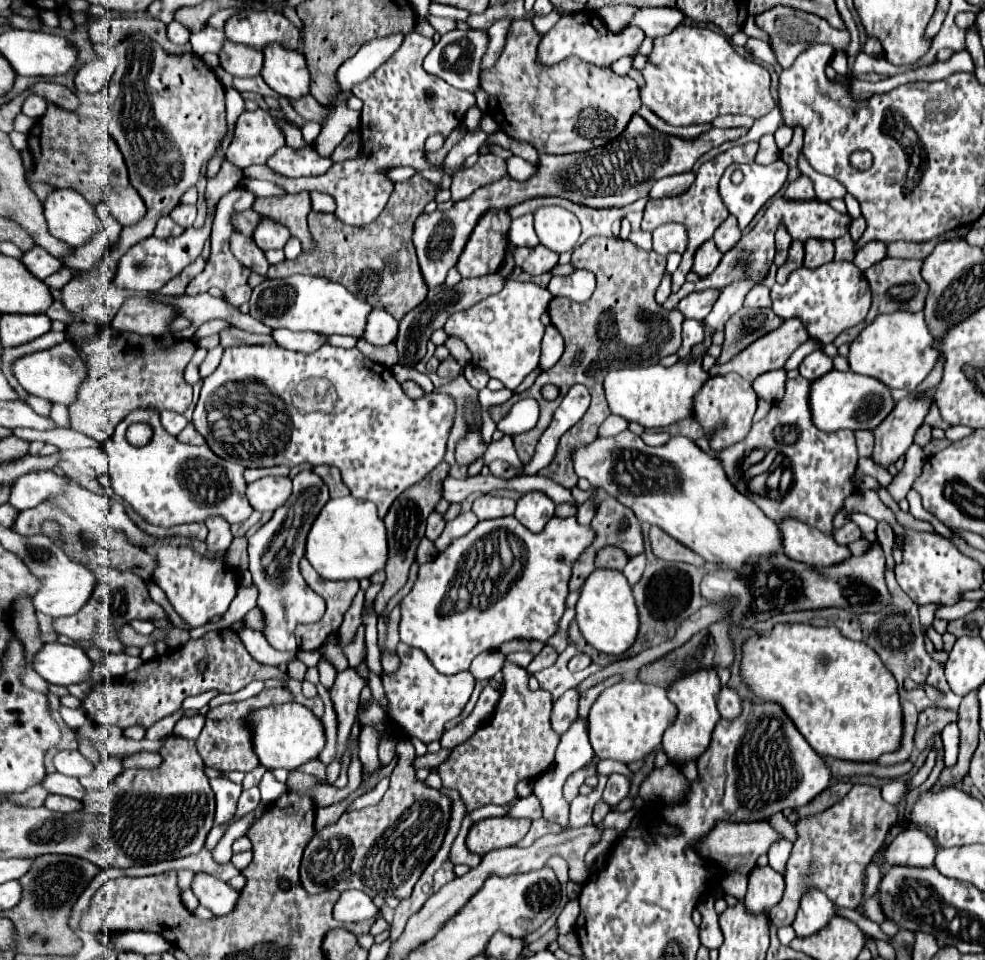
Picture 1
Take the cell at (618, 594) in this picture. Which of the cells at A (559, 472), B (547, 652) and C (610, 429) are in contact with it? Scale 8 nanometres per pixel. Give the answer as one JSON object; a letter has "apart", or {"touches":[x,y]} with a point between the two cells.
{"A":"apart","B":"apart","C":"apart"}

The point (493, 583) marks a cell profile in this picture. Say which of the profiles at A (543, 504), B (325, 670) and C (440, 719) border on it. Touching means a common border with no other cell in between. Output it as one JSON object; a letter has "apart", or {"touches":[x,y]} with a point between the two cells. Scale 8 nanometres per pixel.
{"A":{"touches":[528,528]},"B":"apart","C":{"touches":[430,660]}}

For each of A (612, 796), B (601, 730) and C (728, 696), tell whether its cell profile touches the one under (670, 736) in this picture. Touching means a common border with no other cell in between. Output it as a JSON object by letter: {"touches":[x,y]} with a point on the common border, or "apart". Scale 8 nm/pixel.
{"A":"apart","B":{"touches":[675,716]},"C":{"touches":[716,703]}}

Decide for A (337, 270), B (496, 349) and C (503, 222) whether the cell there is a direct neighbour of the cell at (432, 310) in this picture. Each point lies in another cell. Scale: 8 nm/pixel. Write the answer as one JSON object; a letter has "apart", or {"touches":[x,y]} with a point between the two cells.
{"A":{"touches":[412,308]},"B":{"touches":[473,304]},"C":{"touches":[480,275]}}

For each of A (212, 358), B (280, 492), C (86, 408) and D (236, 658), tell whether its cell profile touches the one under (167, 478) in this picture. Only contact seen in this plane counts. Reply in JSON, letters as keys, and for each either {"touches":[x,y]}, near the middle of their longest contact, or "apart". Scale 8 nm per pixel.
{"A":"apart","B":{"touches":[248,499]},"C":{"touches":[126,415]},"D":"apart"}

